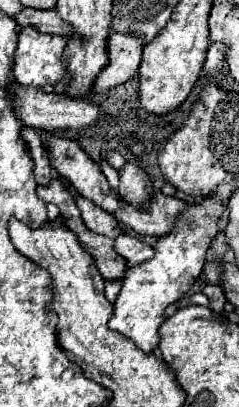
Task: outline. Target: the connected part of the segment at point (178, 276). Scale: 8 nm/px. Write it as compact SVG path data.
M214 191L204 195L202 201L188 205L188 209L180 213L180 219L174 223L172 231L156 241L154 257L136 267L126 269L122 279L124 285L118 293L118 299L114 301L114 313L108 321L110 329L132 339L134 345L144 353L154 353L160 341L158 327L166 319L166 307L180 301L200 279L208 247L212 245L218 233L218 219L222 217L222 213L222 197Z

